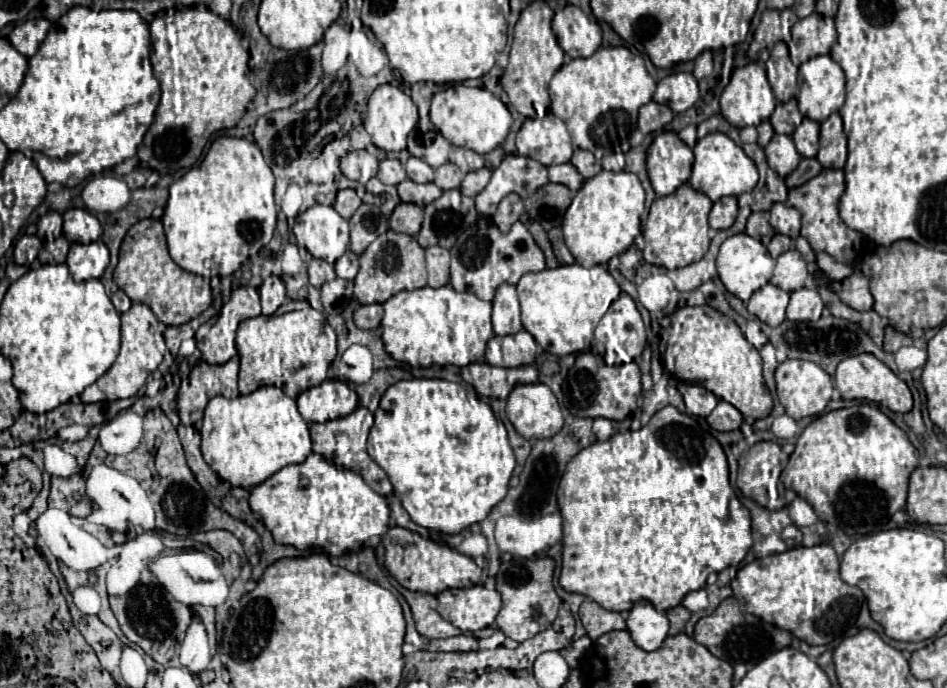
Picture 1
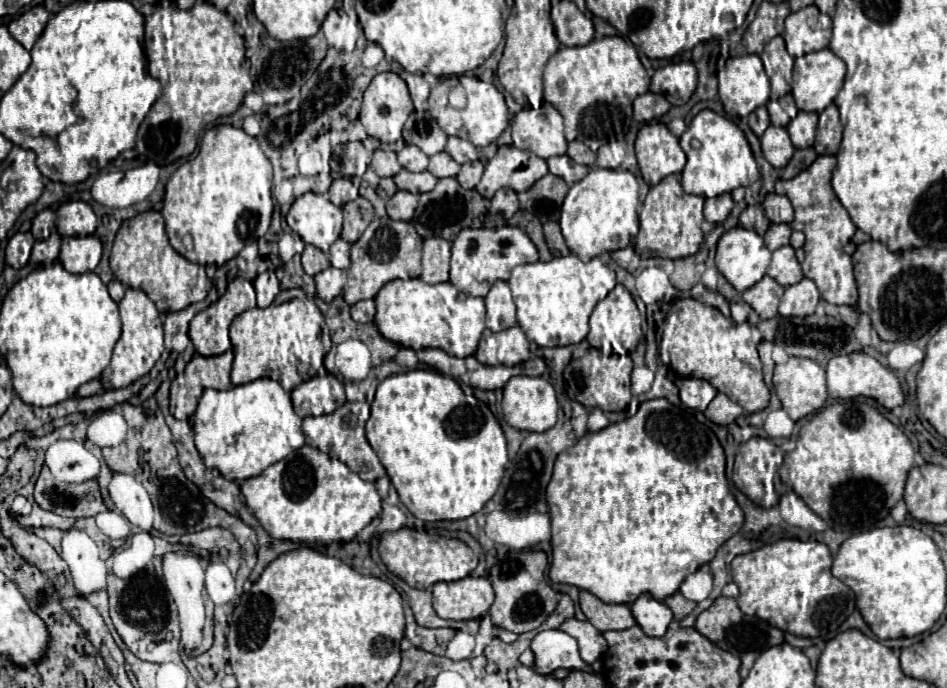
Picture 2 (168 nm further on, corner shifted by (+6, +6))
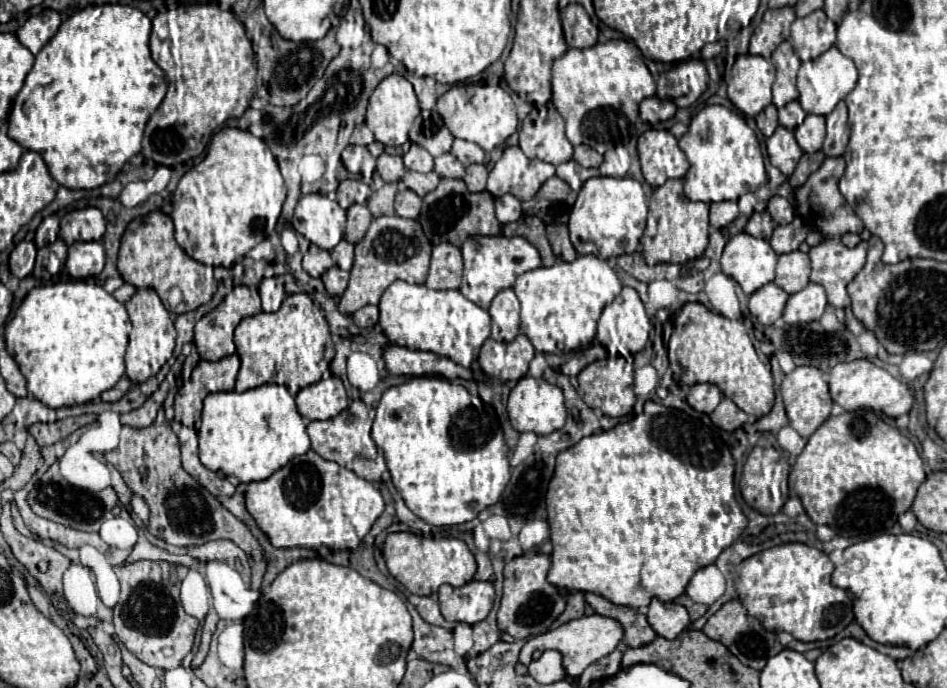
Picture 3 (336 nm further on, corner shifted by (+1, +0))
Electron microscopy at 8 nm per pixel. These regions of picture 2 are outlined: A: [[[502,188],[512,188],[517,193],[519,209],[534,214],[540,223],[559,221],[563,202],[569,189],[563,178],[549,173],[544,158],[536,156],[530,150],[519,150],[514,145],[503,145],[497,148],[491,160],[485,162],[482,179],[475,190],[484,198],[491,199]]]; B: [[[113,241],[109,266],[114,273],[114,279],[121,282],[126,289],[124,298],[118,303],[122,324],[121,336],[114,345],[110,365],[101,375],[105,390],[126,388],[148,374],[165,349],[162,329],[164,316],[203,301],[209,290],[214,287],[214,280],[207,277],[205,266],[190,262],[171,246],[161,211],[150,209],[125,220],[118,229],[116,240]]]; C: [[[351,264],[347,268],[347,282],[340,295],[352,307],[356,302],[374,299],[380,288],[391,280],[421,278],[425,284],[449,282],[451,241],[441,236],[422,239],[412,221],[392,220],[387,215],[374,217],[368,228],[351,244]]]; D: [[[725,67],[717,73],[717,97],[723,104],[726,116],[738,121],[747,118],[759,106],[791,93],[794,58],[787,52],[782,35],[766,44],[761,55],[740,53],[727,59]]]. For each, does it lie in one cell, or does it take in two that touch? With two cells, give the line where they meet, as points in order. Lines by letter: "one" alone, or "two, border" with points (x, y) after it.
A: two, border (549, 173), (542, 175), (528, 189), (517, 193)
B: two, border (126, 288), (134, 287), (141, 289), (163, 316)
C: two, border (423, 239), (420, 258), (422, 268), (419, 276)
D: two, border (760, 55), (759, 58), (769, 82), (770, 98)

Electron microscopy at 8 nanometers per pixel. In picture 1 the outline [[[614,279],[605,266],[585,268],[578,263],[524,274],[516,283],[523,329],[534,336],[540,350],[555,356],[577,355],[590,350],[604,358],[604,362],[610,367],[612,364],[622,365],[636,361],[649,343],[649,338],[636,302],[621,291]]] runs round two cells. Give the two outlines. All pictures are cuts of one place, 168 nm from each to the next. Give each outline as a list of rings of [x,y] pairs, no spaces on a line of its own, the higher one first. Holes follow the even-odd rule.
[[[578,263],[524,274],[516,283],[523,329],[534,336],[540,350],[555,356],[589,351],[598,321],[620,296],[614,279],[605,266],[585,268]]]
[[[621,291],[618,299],[610,305],[606,314],[596,325],[590,351],[604,358],[604,362],[610,367],[612,364],[622,365],[636,361],[643,353],[645,345],[649,343],[645,325],[640,316],[641,313],[636,307],[637,304],[634,299],[628,296],[626,292]]]

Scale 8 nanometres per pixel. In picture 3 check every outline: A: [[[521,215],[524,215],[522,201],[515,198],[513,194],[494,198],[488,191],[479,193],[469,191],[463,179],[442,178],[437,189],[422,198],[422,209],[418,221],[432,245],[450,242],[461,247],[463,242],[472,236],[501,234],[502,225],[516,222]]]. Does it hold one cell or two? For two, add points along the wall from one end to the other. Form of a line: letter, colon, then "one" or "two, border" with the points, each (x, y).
A: two, border (495, 198), (493, 200), (494, 212), (496, 219), (501, 225)

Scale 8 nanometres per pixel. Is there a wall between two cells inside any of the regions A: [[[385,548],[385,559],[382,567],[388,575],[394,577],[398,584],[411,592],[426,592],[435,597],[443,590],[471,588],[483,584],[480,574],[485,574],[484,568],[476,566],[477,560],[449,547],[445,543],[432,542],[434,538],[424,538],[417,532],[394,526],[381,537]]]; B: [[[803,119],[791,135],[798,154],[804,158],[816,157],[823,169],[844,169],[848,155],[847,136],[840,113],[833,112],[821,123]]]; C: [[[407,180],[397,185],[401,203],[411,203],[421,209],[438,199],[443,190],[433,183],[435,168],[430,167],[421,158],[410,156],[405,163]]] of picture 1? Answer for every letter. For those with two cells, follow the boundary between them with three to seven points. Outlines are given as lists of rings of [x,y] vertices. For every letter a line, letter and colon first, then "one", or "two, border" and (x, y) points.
A: one
B: two, border (820, 123), (818, 140), (816, 156)
C: two, border (407, 179), (418, 183), (432, 182)

